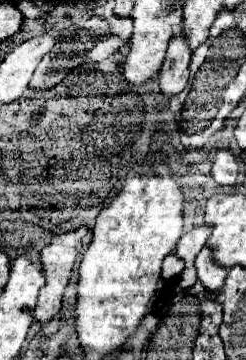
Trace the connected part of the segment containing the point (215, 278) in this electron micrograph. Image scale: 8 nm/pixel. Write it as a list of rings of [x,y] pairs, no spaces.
[[[203,247],[203,251],[199,253],[195,265],[197,265],[197,277],[207,291],[207,299],[217,299],[223,289],[227,269],[219,269],[217,265],[211,265],[211,261],[207,261],[207,247]]]

